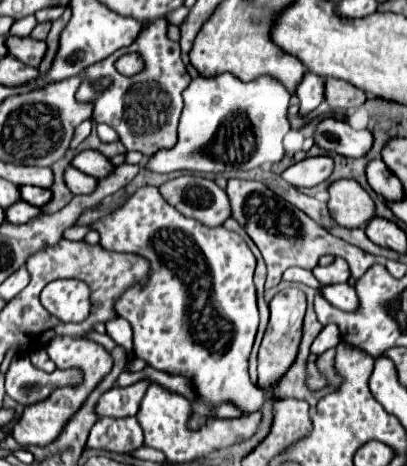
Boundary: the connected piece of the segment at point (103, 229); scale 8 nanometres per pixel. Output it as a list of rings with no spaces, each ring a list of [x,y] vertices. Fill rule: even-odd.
[[[144,186],[144,188],[138,188],[130,200],[114,210],[112,214],[108,214],[106,218],[98,220],[92,224],[94,230],[100,232],[100,244],[106,248],[106,250],[116,250],[116,252],[136,252],[144,258],[150,260],[150,282],[148,286],[140,288],[140,286],[134,286],[134,288],[128,288],[124,296],[120,296],[120,300],[116,302],[116,314],[120,314],[122,318],[126,318],[134,330],[134,354],[142,360],[148,362],[148,366],[152,368],[158,368],[158,370],[164,370],[164,372],[170,372],[170,374],[184,374],[188,376],[192,382],[194,382],[194,388],[200,396],[200,402],[194,404],[194,416],[190,420],[190,428],[198,428],[204,420],[212,418],[214,414],[210,412],[210,406],[218,404],[218,402],[224,402],[224,400],[230,400],[234,402],[238,408],[242,408],[242,414],[250,414],[250,412],[256,412],[260,410],[260,406],[264,404],[266,400],[266,392],[252,384],[250,380],[250,374],[248,374],[248,358],[250,358],[250,352],[252,352],[252,344],[254,344],[254,336],[256,336],[256,328],[258,328],[258,308],[256,308],[256,290],[254,290],[254,282],[252,282],[252,276],[254,276],[254,268],[256,268],[256,258],[254,254],[250,252],[248,244],[242,240],[242,236],[238,236],[236,232],[230,232],[226,230],[224,226],[220,228],[206,228],[202,226],[200,222],[196,222],[194,218],[186,218],[184,214],[180,214],[176,208],[172,208],[164,196],[160,194],[160,190],[156,186]]]

